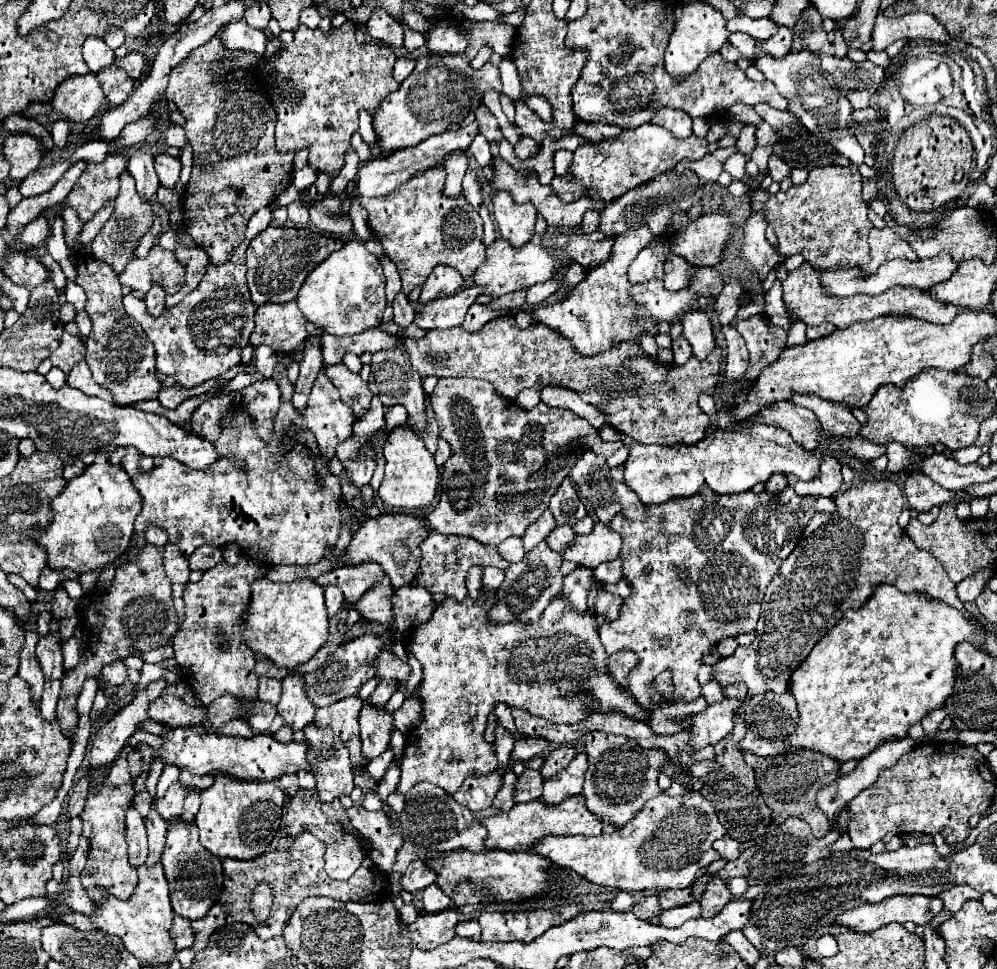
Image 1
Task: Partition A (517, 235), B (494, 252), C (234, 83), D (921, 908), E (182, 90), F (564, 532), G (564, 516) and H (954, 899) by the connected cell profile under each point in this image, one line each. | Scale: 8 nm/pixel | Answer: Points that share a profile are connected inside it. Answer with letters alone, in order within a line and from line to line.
A
B
C E
D
F
G
H

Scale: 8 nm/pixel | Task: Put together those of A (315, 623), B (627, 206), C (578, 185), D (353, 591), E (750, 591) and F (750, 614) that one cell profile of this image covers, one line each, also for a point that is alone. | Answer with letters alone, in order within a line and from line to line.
A
B
C
D
E F

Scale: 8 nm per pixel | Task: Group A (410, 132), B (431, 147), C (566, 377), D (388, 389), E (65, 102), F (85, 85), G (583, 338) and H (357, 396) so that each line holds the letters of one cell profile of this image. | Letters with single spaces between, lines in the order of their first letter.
A
B
C
D
E F
G
H

